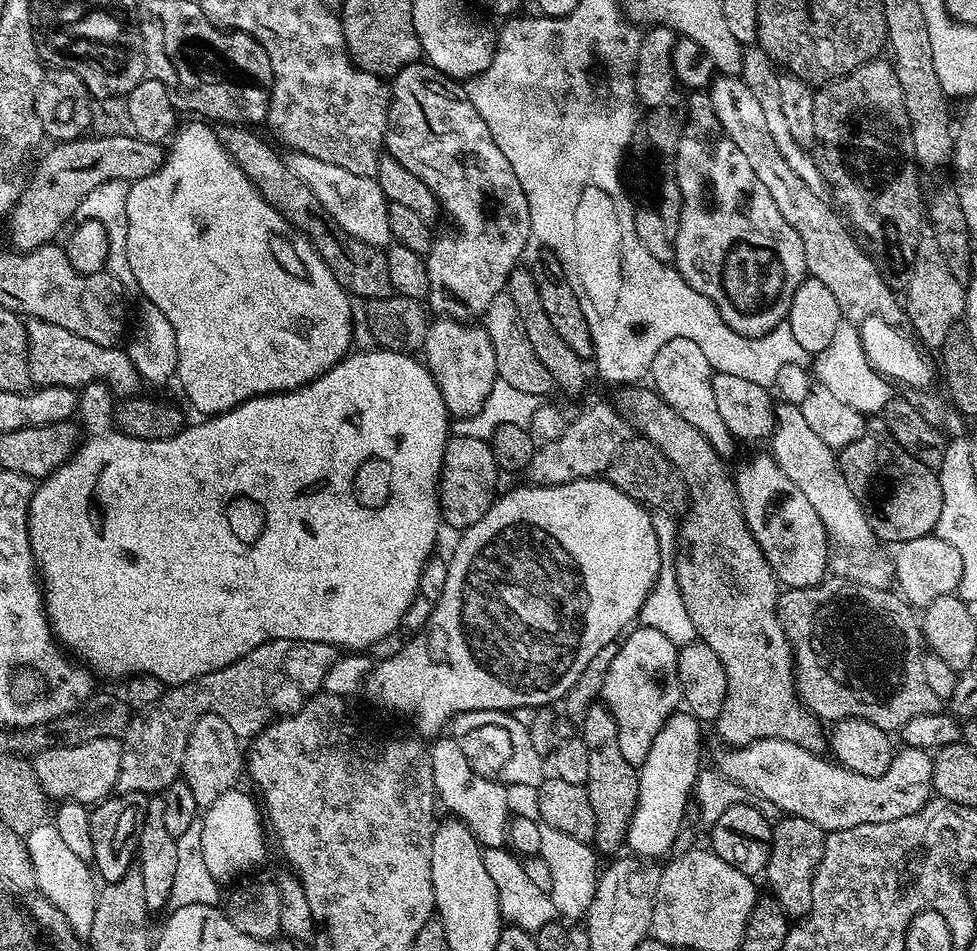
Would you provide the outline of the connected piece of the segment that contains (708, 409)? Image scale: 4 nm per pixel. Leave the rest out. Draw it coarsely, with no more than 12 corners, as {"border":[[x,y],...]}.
{"border":[[690,338],[654,354],[660,397],[728,458],[738,440],[718,414],[714,369]]}

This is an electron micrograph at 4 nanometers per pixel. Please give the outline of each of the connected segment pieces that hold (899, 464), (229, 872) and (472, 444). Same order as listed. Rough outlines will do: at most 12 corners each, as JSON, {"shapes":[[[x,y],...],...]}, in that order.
{"shapes":[[[884,434],[839,449],[877,541],[934,532],[937,473]],[[222,794],[201,821],[210,876],[226,884],[258,867],[266,842],[255,800]],[[453,435],[440,467],[441,521],[463,530],[496,503],[489,441]]]}

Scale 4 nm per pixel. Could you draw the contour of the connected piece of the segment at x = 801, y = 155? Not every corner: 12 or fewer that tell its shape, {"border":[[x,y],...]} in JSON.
{"border":[[760,47],[740,54],[739,77],[759,101],[787,165],[827,201],[817,157],[790,134],[781,73]]}

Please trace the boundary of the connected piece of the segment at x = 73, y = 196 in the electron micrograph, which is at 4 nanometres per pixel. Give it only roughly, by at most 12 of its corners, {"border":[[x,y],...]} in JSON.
{"border":[[137,136],[56,142],[26,180],[11,247],[57,239],[90,190],[164,165]]}

